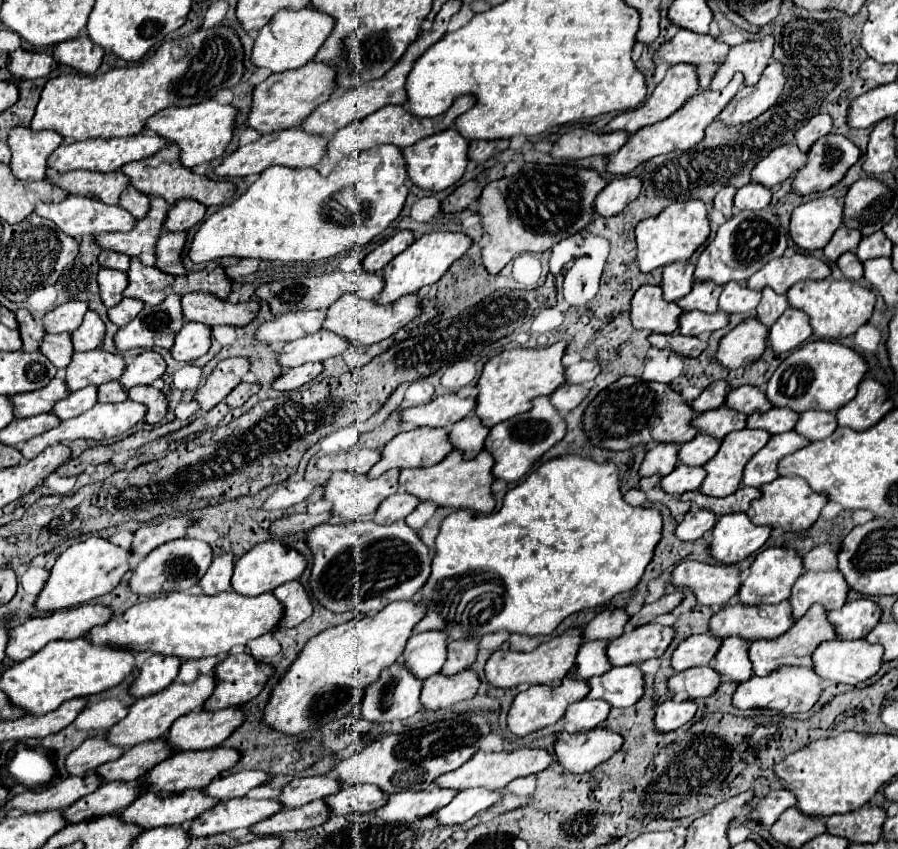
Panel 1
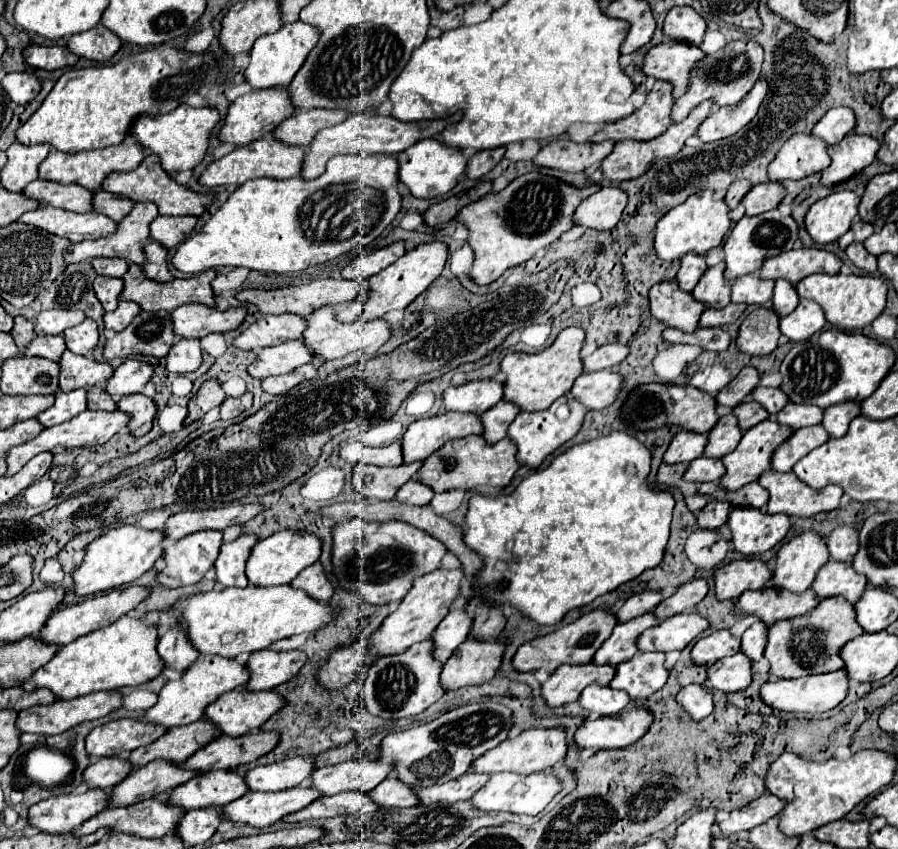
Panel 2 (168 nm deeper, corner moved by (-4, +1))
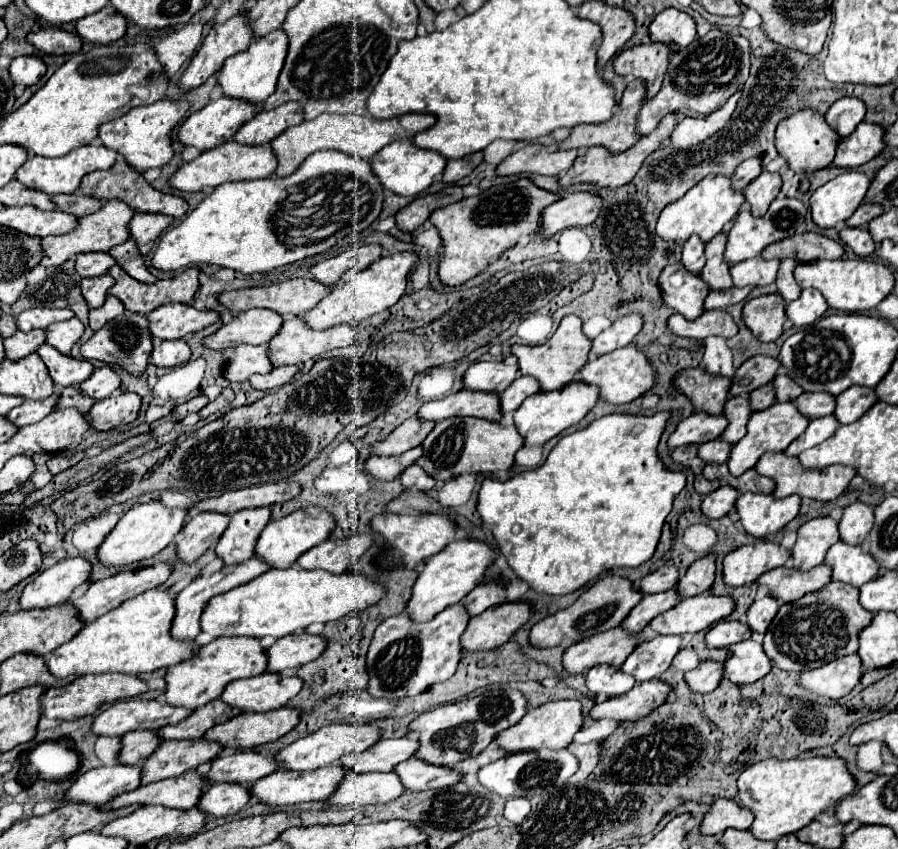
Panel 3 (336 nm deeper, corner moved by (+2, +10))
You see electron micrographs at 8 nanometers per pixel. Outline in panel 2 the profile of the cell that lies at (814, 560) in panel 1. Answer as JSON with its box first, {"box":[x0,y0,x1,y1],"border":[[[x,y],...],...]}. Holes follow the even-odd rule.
{"box":[827,527,859,563],"border":[[[837,527],[829,537],[827,537],[827,549],[829,549],[829,557],[833,561],[843,561],[843,563],[851,563],[853,555],[859,549],[859,541],[857,541],[857,529],[853,527]]]}

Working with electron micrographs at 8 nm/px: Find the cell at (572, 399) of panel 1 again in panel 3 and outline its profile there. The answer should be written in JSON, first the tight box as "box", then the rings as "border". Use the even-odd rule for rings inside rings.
{"box":[577,344,657,404],"border":[[[629,344],[625,348],[617,348],[609,354],[603,354],[595,360],[589,360],[577,374],[577,380],[583,380],[587,384],[597,384],[601,388],[601,398],[605,398],[611,404],[627,404],[637,400],[657,384],[657,372],[651,366],[645,352]]]}

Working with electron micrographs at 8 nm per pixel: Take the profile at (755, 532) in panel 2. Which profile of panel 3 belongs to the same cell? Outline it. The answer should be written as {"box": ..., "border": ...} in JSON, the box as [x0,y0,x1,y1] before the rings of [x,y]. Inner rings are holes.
{"box":[737,492,801,538],"border":[[[747,492],[737,500],[739,522],[753,538],[767,538],[789,524],[801,508],[801,496],[775,498],[773,494]]]}

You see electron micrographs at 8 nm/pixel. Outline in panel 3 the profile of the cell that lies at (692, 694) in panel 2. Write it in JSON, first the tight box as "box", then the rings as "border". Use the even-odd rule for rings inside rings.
{"box":[685,660,725,694],"border":[[[703,660],[703,662],[699,662],[697,668],[693,668],[685,674],[685,680],[691,690],[707,694],[707,692],[713,692],[721,684],[723,674],[725,674],[725,668],[721,662]]]}

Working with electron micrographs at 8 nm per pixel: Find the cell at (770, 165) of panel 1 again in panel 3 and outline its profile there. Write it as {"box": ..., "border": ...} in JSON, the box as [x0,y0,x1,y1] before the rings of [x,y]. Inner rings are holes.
{"box":[775,108,839,172],"border":[[[803,108],[789,114],[777,124],[777,132],[775,132],[777,152],[783,158],[787,158],[789,168],[795,172],[815,172],[827,168],[833,162],[837,142],[839,142],[839,134],[833,128],[829,128],[823,114],[819,114],[817,110],[813,112],[811,108]]]}

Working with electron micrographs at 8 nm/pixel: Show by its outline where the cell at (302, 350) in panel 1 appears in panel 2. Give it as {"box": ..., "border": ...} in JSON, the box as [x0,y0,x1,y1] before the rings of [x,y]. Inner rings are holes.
{"box":[249,339,311,379],"border":[[[301,339],[287,341],[283,345],[265,347],[257,355],[257,361],[249,365],[249,373],[257,379],[265,379],[269,375],[285,375],[297,369],[299,365],[309,363],[311,357],[311,349]]]}

